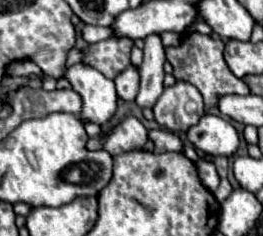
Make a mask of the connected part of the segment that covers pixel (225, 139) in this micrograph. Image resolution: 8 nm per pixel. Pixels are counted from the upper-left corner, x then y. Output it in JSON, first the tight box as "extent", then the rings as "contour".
{"extent":[187,115,239,155],"contour":[[[203,115],[199,123],[187,129],[187,139],[207,155],[233,155],[239,145],[235,127],[219,115]]]}

